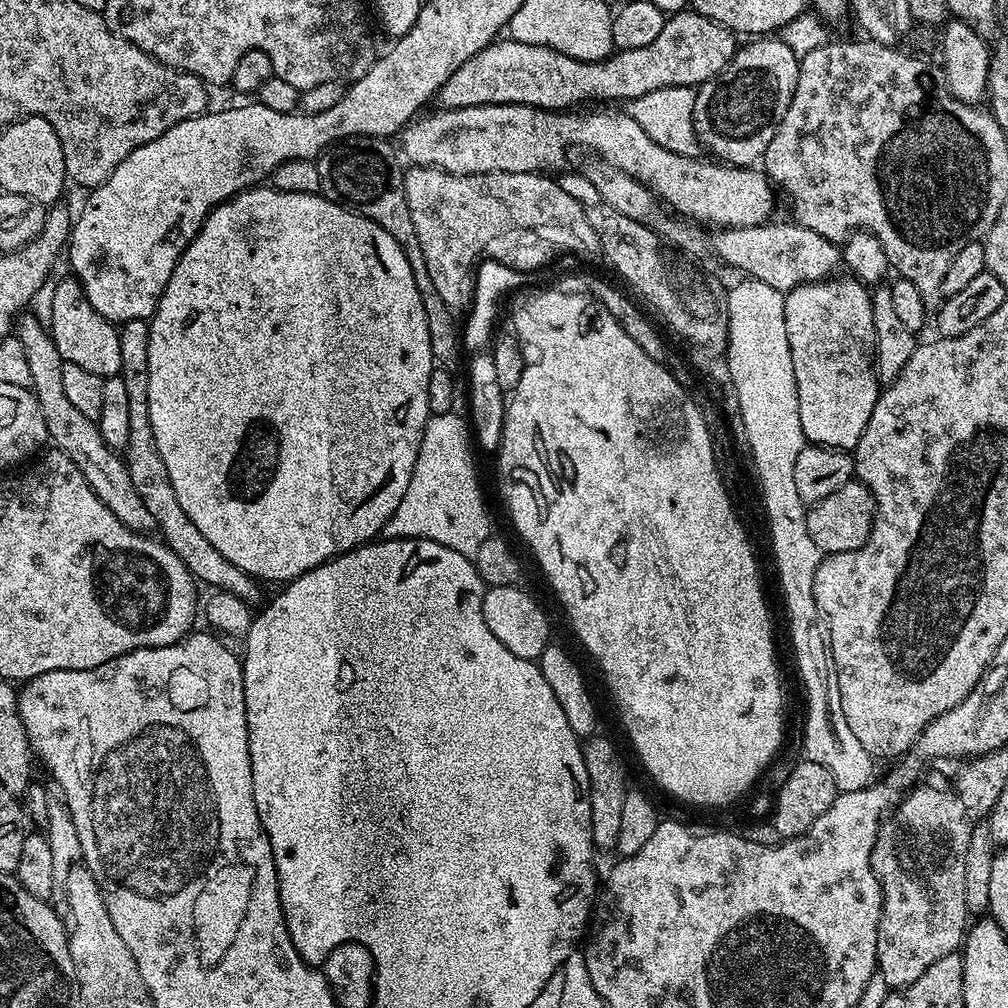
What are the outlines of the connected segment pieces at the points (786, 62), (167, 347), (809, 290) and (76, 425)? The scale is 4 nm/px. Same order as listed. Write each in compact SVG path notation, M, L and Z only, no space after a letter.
M756 38L748 42L745 48L744 45L737 47L726 70L722 70L711 85L713 88L708 96L708 120L712 123L712 132L699 133L701 145L705 149L709 148L717 161L728 166L737 163L735 154L728 148L740 148L739 163L744 166L755 165L763 157L766 146L770 146L770 138L778 134L778 126L786 115L786 106L790 106L790 98L794 98L794 90L798 86L799 69L800 62L794 50L790 50L779 38Z
M253 186L232 196L226 203L219 204L213 212L204 219L204 225L198 234L186 246L186 250L178 258L174 266L174 274L170 274L170 282L166 282L166 290L160 296L156 313L148 325L150 342L150 386L148 387L148 405L150 406L150 426L154 430L154 442L158 446L158 454L162 454L162 462L166 462L166 474L170 474L170 486L174 486L174 494L182 510L190 514L190 522L202 530L203 536L210 541L210 546L222 554L234 566L255 576L257 581L280 580L287 582L314 570L320 564L325 564L333 556L349 552L351 548L359 548L361 544L369 543L381 535L386 522L398 510L398 502L402 502L402 494L406 494L406 486L410 486L410 478L414 474L414 466L418 462L418 450L422 446L422 434L430 415L428 410L428 391L430 390L430 374L434 367L432 351L430 350L430 326L426 322L426 310L422 298L415 286L414 274L411 273L410 262L406 260L402 246L398 244L375 222L360 215L351 207L328 199L323 194L290 194L279 192L271 186Z
M843 275L803 284L787 292L784 297L784 317L790 362L794 362L794 382L798 390L798 418L802 418L805 441L809 445L821 444L823 448L852 450L862 438L866 422L870 422L870 414L882 388L874 367L876 339L871 291L855 276Z
M21 314L15 317L14 334L26 350L26 362L30 365L32 379L31 391L41 407L42 417L45 418L47 439L52 444L56 443L53 445L64 452L70 462L78 466L78 470L82 470L82 478L86 478L94 494L98 494L98 498L111 510L114 518L118 518L118 522L125 524L131 532L151 533L156 523L154 518L150 518L150 510L142 506L142 498L138 498L138 490L134 490L134 482L130 482L130 474L121 455L117 449L108 447L95 420L86 418L86 414L81 414L66 398L62 386L64 359L58 354L45 321L31 314Z

